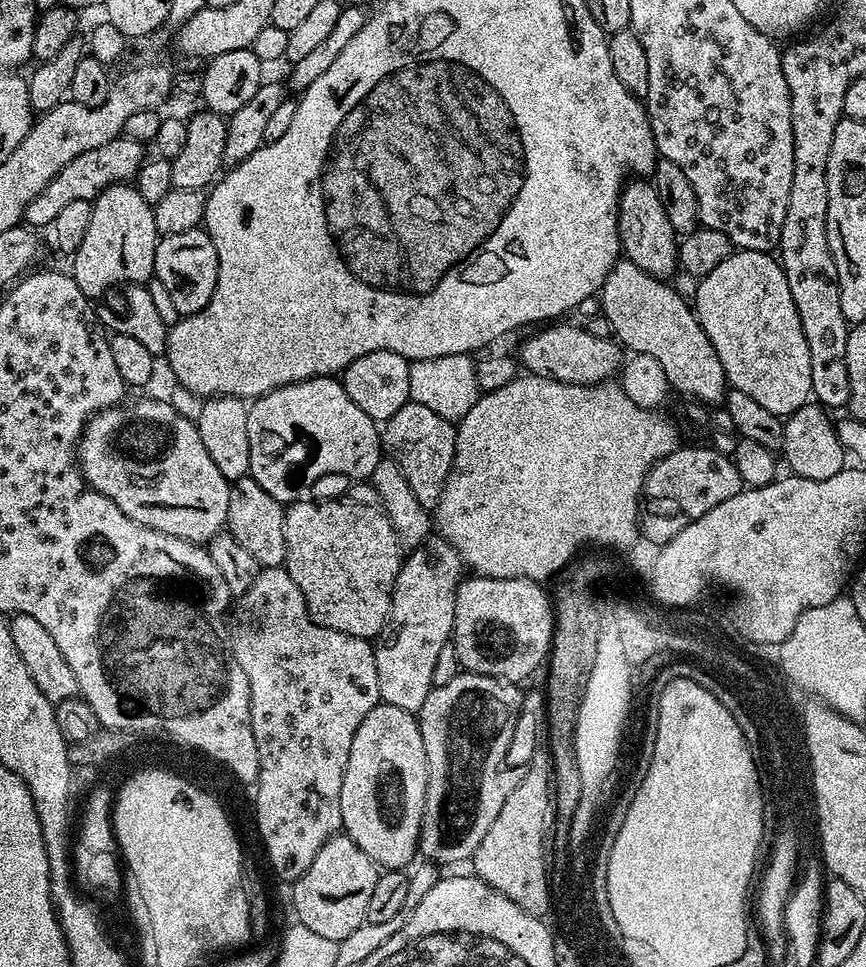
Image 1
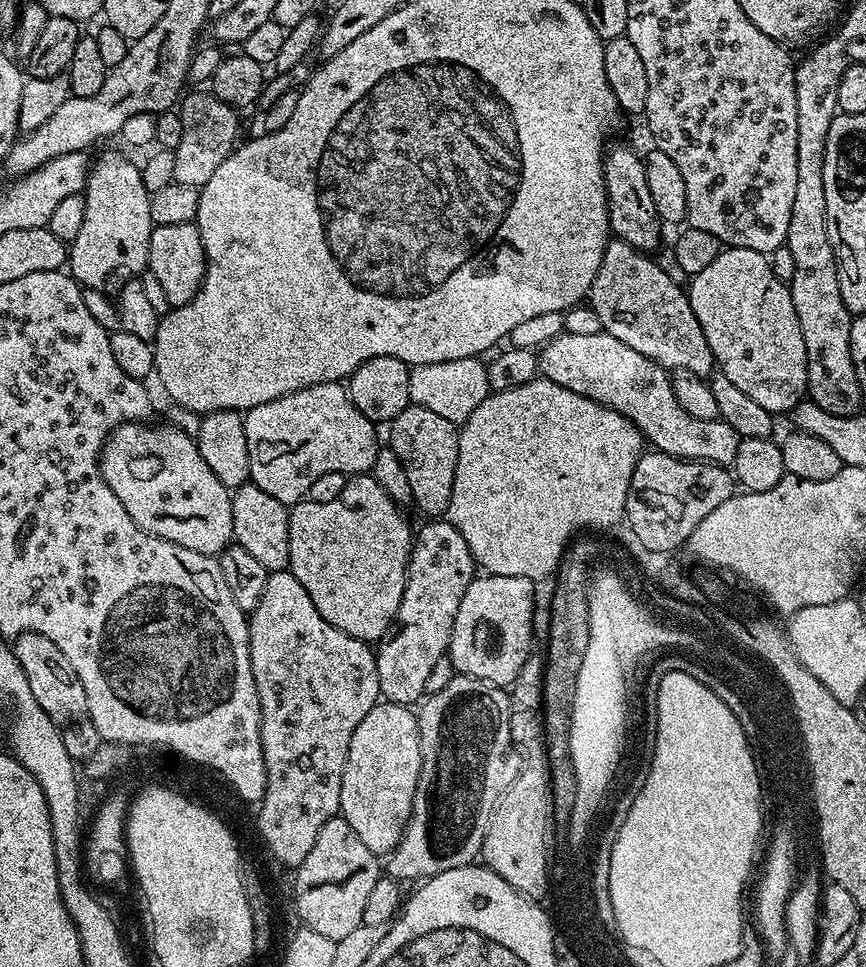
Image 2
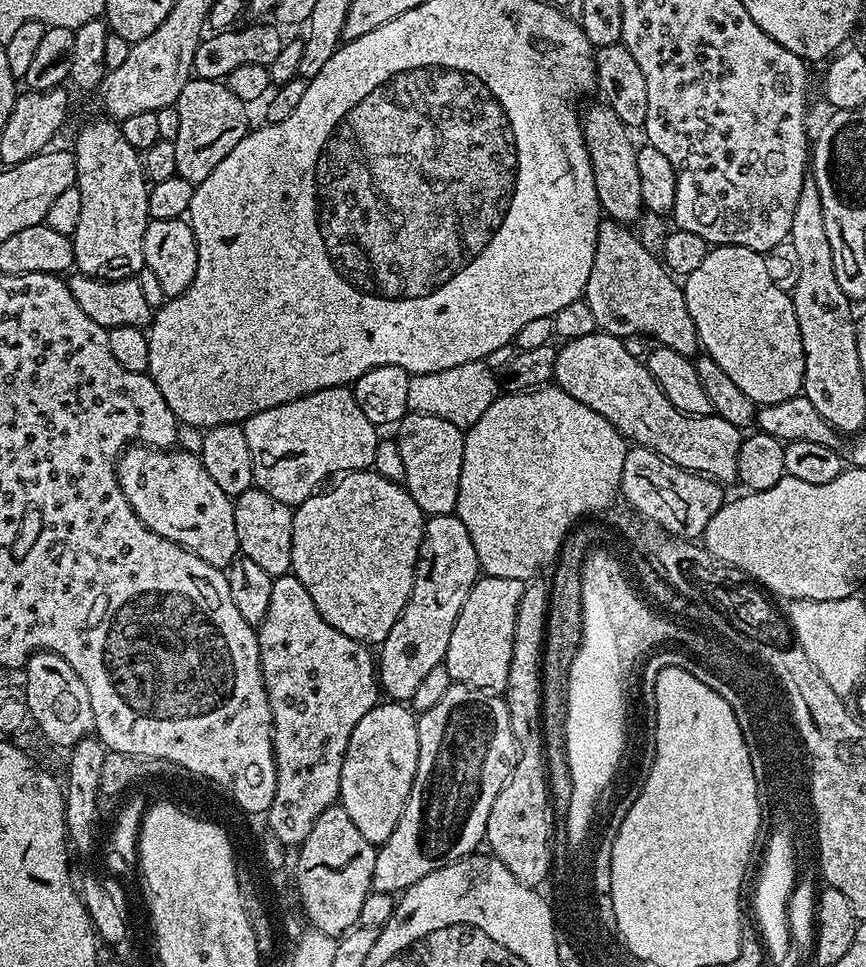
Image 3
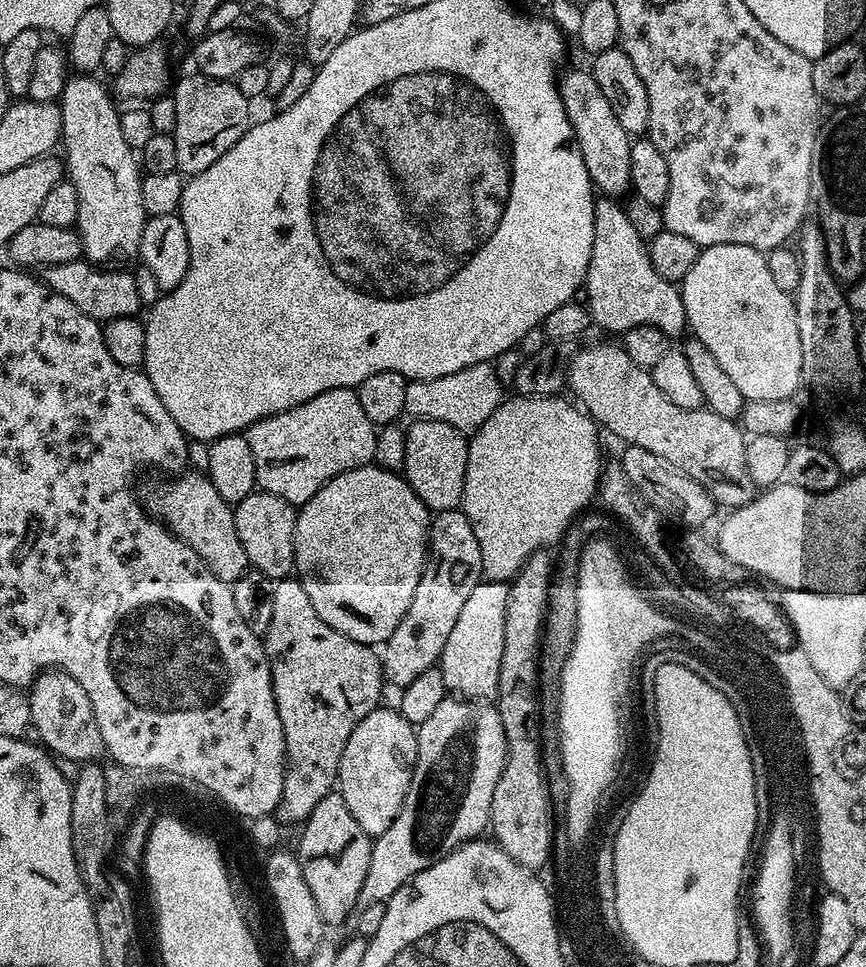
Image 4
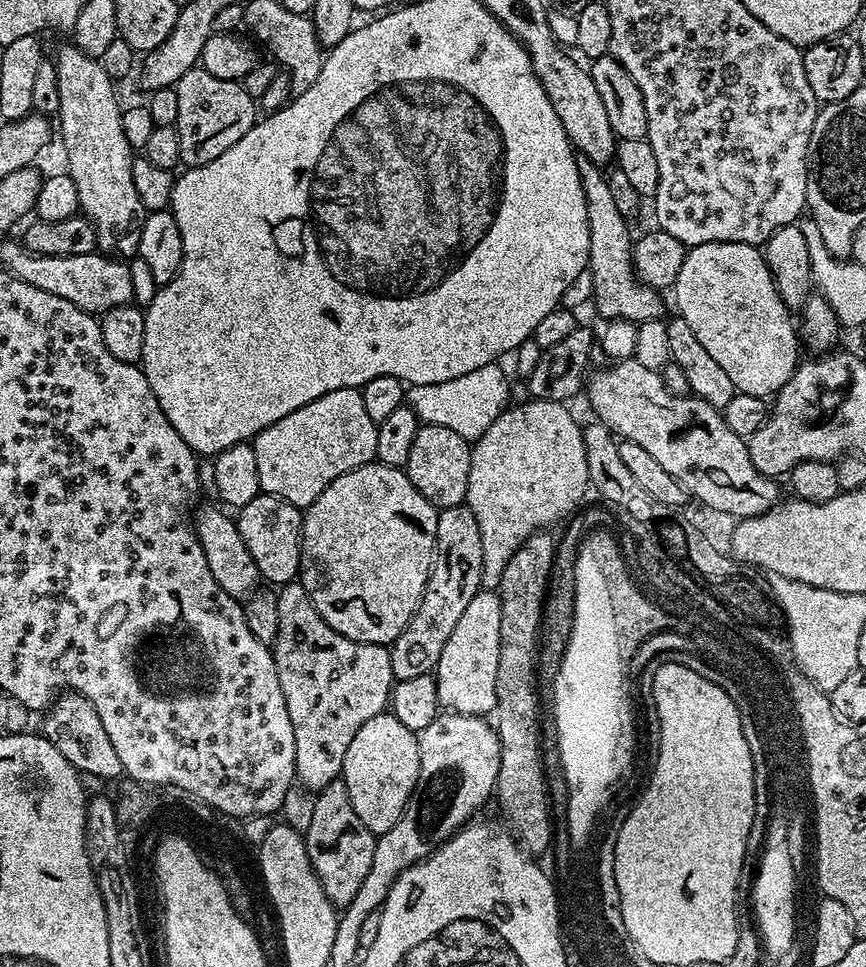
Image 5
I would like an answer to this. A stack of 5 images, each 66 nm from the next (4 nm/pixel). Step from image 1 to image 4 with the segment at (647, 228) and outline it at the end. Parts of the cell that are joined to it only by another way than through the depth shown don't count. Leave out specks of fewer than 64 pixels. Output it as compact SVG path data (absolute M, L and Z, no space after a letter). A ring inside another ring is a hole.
M591 71L568 72L565 76L561 75L558 87L566 118L572 127L572 138L576 141L576 149L582 154L582 162L586 166L589 178L592 179L593 189L604 198L623 197L632 187L632 140L629 132L618 126L618 118L614 118L614 110L610 110L610 102L606 102L602 90L598 90L598 82L594 82Z

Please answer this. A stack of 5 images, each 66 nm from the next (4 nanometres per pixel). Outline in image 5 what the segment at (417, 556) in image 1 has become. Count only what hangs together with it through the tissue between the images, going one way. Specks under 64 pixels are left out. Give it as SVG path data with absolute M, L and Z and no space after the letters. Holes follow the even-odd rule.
M467 503L449 508L439 509L438 530L436 531L436 554L432 557L432 569L426 582L424 597L415 614L410 618L406 630L398 634L398 638L390 645L392 653L392 675L396 680L418 678L418 674L429 674L435 669L438 658L442 658L442 649L450 639L450 633L458 618L462 618L462 610L466 610L470 598L481 591L482 578L482 536L478 534L478 522L474 522L474 514L468 509Z

